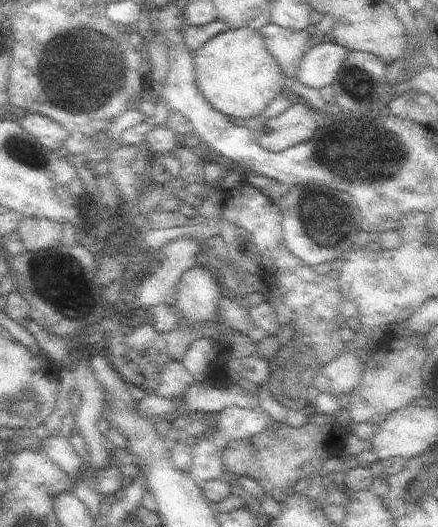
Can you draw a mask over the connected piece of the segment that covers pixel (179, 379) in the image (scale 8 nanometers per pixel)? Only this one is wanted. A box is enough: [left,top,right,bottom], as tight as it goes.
[155,361,195,401]

